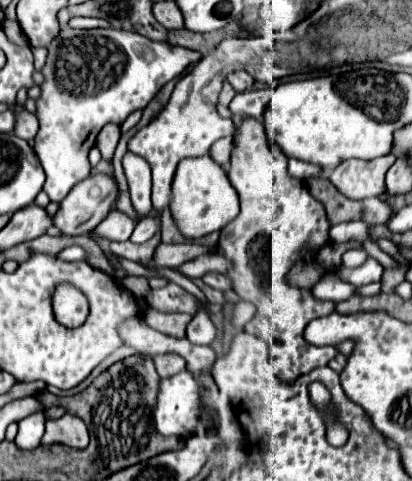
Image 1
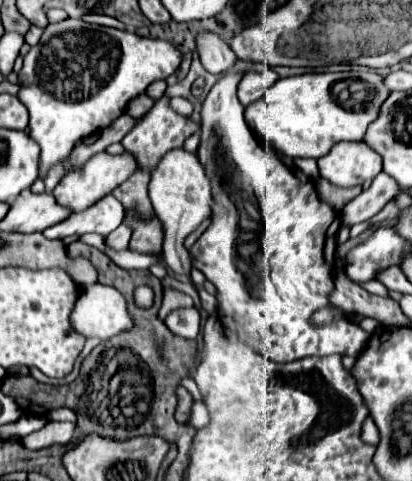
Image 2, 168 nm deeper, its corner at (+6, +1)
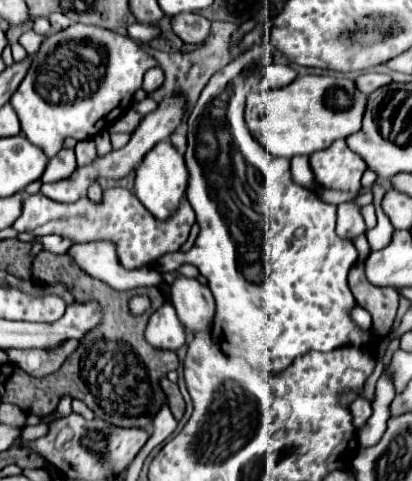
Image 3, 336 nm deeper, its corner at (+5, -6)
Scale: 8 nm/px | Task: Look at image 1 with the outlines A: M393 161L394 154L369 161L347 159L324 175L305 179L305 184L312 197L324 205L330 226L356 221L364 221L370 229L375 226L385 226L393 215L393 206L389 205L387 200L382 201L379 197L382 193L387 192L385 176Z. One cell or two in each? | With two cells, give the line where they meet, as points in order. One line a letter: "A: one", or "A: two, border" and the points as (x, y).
A: two, border (326, 174), (326, 177), (348, 198), (378, 197)

